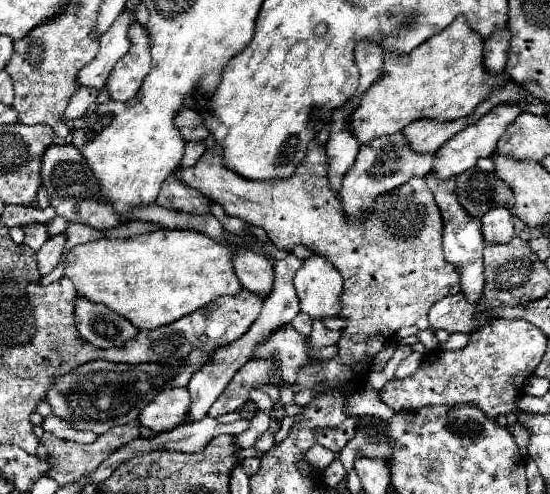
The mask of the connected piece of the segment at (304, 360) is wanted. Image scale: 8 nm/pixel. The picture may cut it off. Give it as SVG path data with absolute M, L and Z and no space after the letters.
M289 324L289 326L283 326L283 328L277 330L277 332L273 332L273 334L259 346L259 350L255 352L255 356L273 356L273 354L277 354L277 358L279 358L279 370L281 370L281 374L283 374L283 380L287 380L287 382L295 382L297 372L299 372L303 366L311 364L311 358L309 358L307 352L305 352L305 338L303 338L291 324Z

